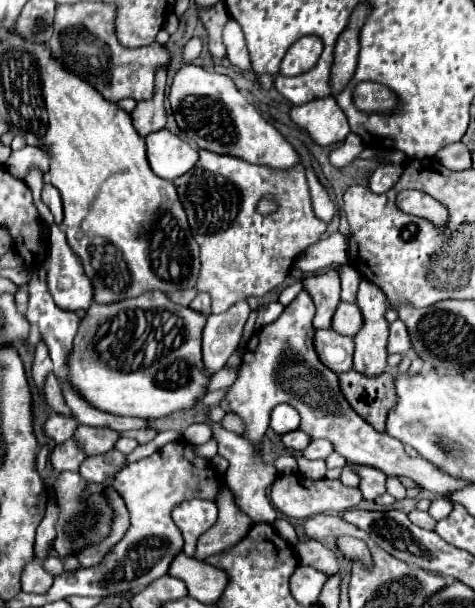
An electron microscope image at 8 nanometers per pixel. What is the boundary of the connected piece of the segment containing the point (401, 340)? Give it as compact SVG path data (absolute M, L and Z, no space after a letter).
M396 319L394 323L390 323L390 337L388 337L388 355L392 353L400 353L406 355L410 351L410 339L408 339L408 331L406 325Z

